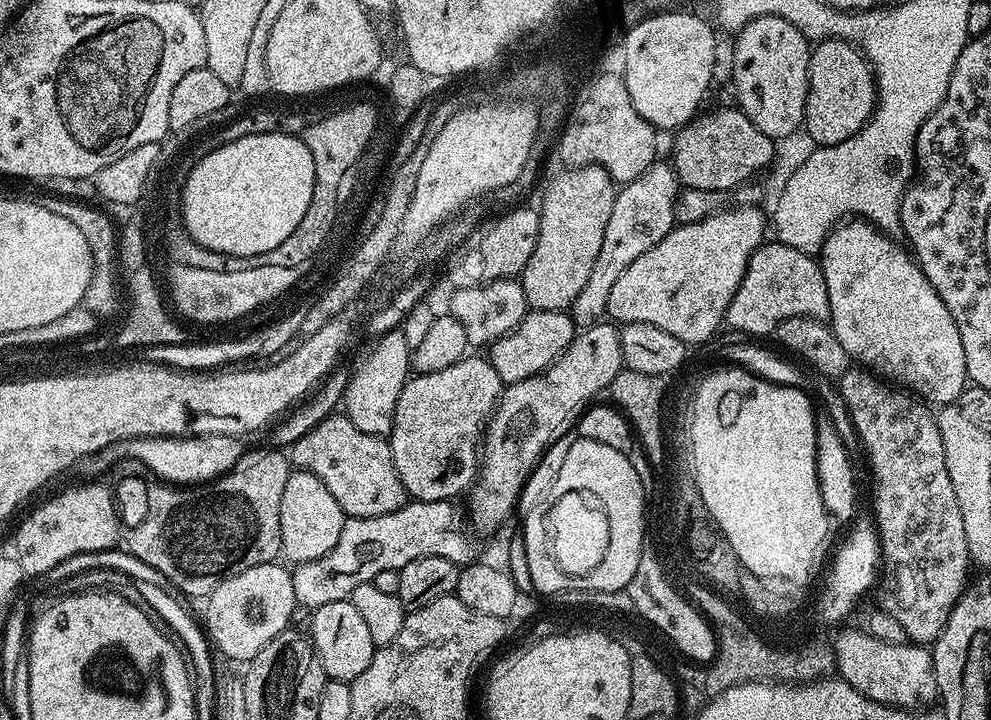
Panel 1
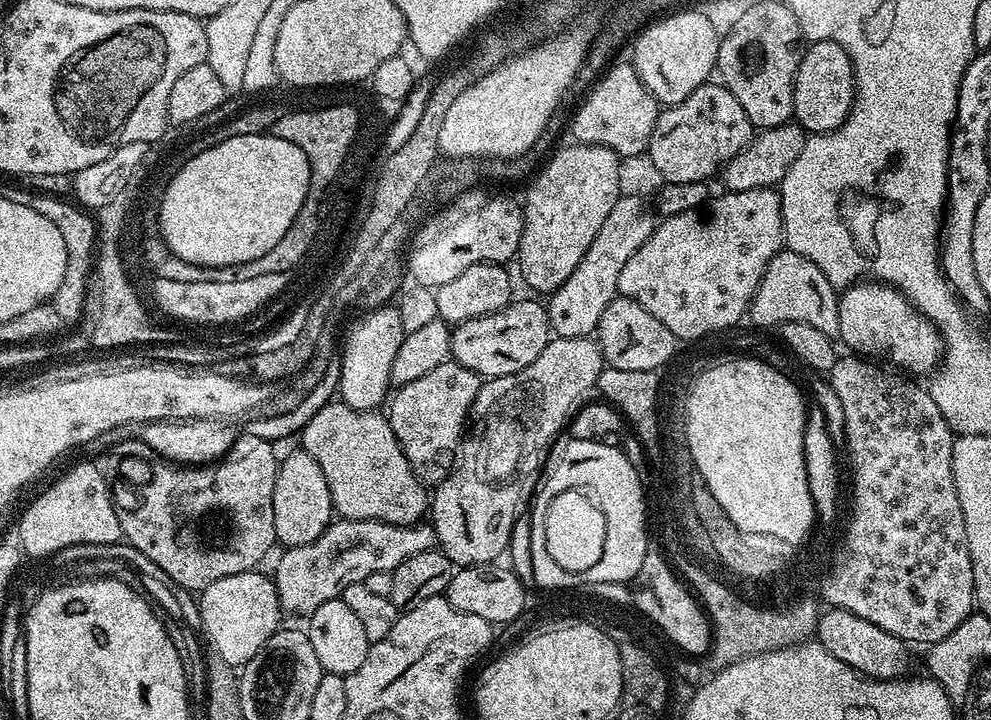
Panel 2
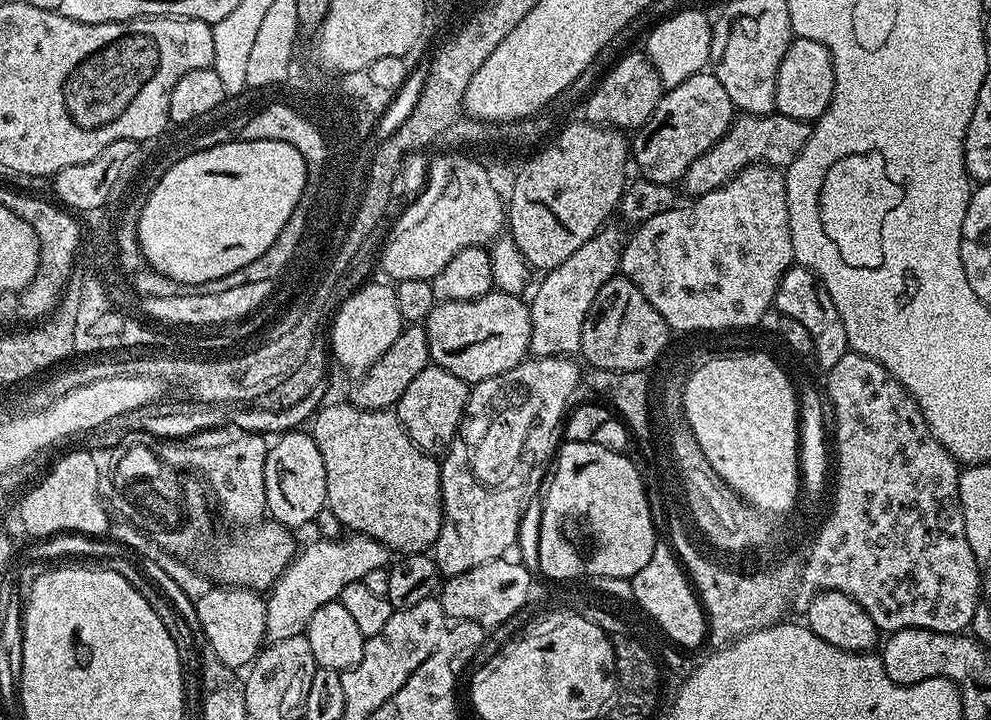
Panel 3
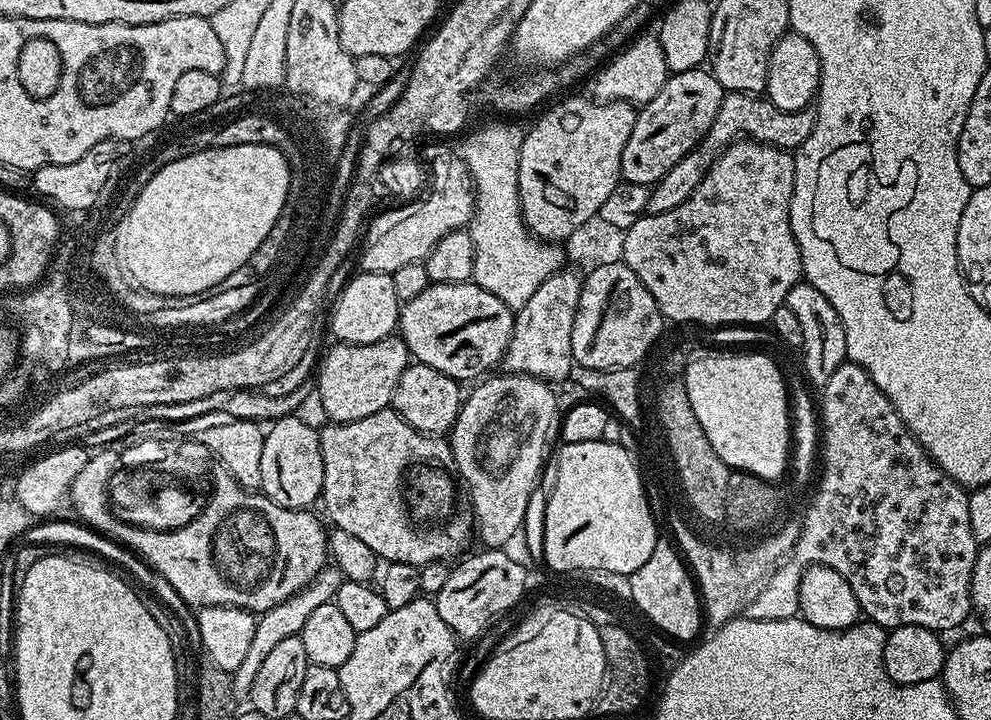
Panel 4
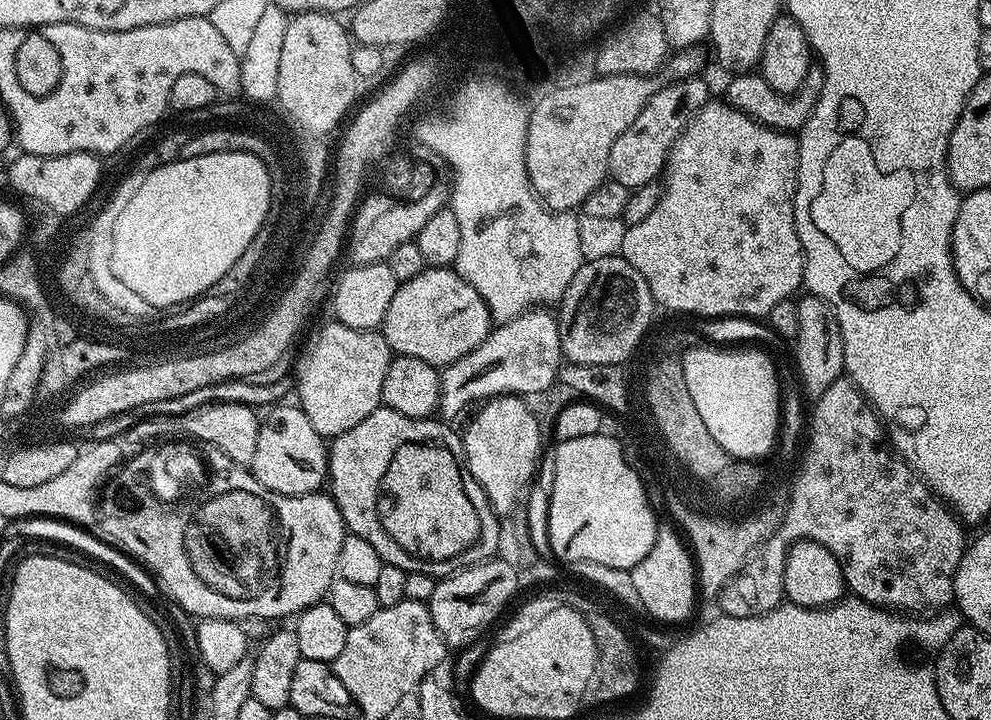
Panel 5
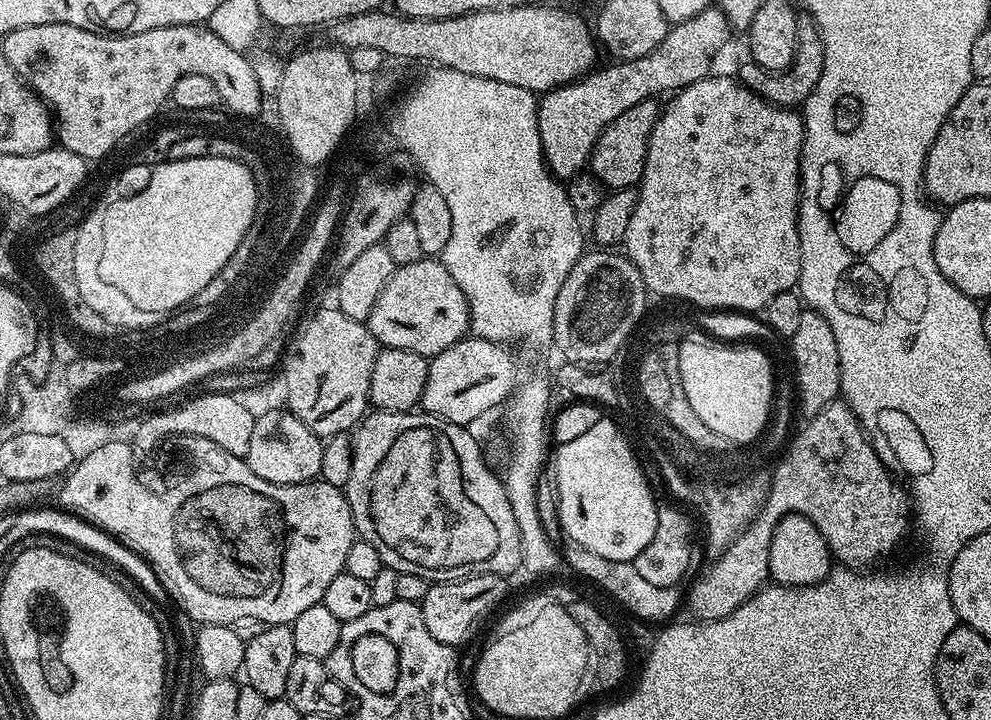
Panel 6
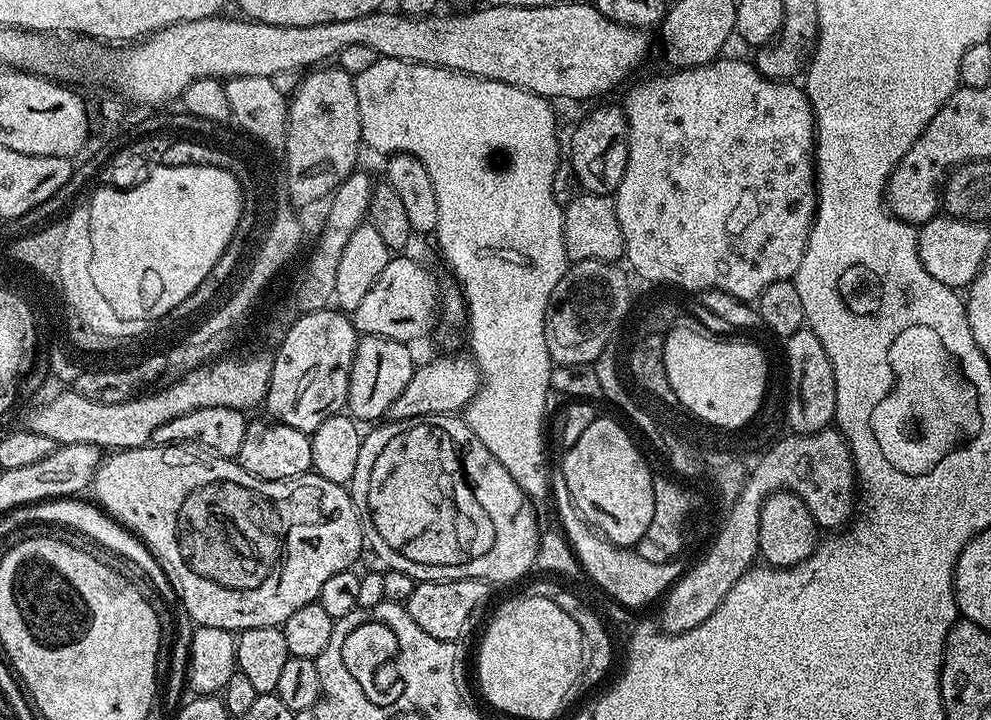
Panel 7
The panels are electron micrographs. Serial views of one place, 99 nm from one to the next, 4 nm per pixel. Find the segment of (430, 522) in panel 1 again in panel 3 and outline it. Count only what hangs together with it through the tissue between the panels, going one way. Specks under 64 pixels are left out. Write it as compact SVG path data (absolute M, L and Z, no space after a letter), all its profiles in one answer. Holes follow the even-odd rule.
M344 534L341 540L316 540L299 549L286 570L273 582L267 593L265 641L294 638L307 633L310 618L327 604L337 603L350 582L364 580L370 570L388 568L390 550L374 538L359 534Z

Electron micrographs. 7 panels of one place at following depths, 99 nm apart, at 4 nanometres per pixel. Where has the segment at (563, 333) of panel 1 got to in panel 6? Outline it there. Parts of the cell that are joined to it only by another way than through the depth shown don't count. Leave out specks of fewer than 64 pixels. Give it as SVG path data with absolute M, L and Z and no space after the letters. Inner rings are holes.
M436 258L399 265L382 294L378 294L378 302L374 302L366 323L377 345L410 350L429 358L442 354L442 350L465 339L470 332L466 294L458 290L458 282L450 278L450 270Z

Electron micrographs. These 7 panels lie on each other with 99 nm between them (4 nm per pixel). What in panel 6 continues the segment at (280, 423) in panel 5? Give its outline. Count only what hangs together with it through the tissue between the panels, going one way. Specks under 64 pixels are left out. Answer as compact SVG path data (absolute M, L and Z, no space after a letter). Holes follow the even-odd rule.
M272 408L256 416L246 457L250 470L254 470L258 478L266 478L266 482L275 484L304 484L308 480L317 479L325 447L321 437L293 412L280 408Z

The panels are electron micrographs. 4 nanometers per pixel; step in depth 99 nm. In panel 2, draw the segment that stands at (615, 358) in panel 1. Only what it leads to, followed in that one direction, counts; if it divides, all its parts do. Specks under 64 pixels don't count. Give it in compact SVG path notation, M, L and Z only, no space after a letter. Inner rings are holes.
M556 336L549 339L546 350L542 350L542 354L538 354L526 370L518 370L518 374L493 376L481 383L472 403L456 463L448 477L435 485L430 496L430 523L436 532L439 551L444 552L453 564L461 568L468 568L471 564L491 564L507 553L514 522L537 491L542 476L540 467L552 448L552 439L565 431L576 411L589 399L588 391L596 388L604 367L604 356L595 339Z

